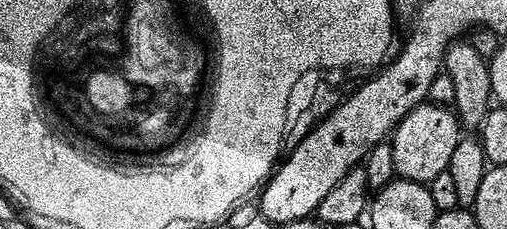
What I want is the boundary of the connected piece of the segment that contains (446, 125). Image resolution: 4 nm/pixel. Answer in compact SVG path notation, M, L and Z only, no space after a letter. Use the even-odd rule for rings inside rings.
M431 102L419 104L407 112L390 137L395 175L427 186L435 176L448 171L454 146L458 146L461 138L462 127L451 107Z

